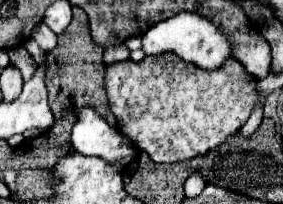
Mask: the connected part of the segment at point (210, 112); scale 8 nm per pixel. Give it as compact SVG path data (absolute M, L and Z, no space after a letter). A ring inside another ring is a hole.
M175 54L145 56L143 62L117 62L107 66L105 86L109 96L109 106L117 116L119 130L133 140L137 150L145 150L153 162L181 162L205 154L209 148L215 148L237 132L249 118L255 106L257 90L255 76L251 76L237 60L229 60L223 68L201 70L193 64L187 64Z

